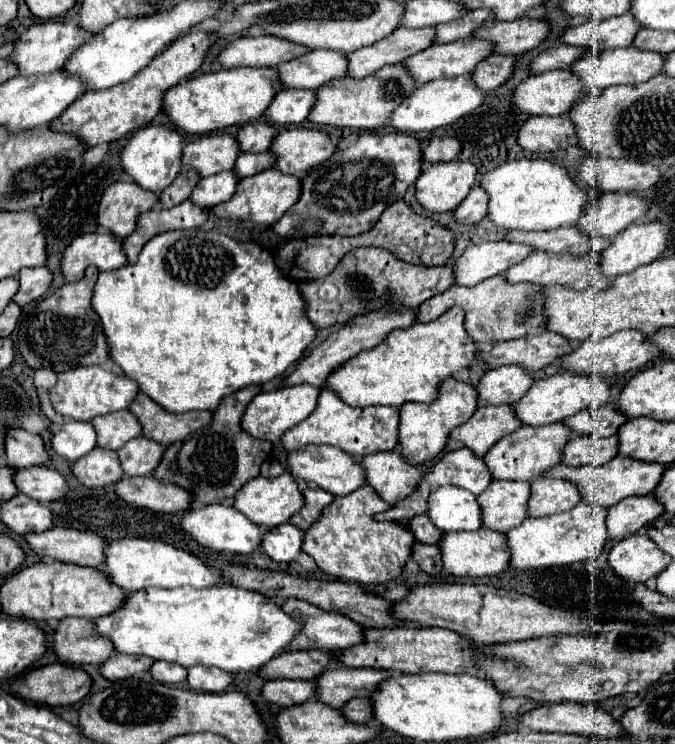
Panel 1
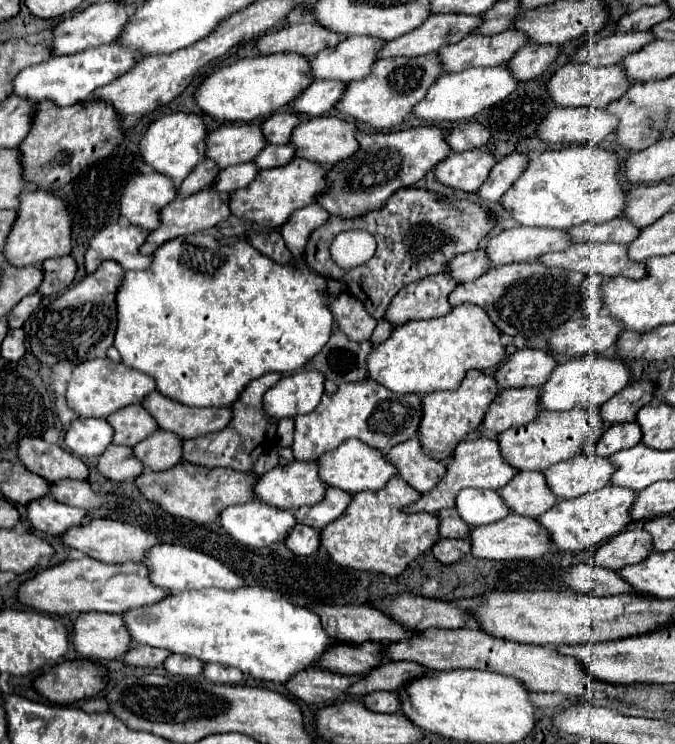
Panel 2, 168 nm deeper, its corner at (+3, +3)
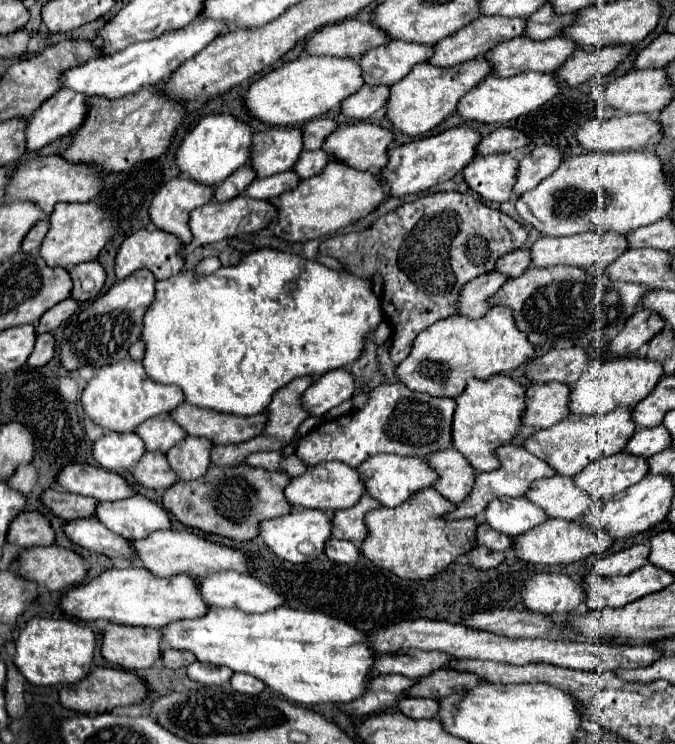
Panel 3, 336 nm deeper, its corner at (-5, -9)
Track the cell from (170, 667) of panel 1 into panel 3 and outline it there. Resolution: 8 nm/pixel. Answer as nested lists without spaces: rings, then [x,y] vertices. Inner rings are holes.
[[[194,662],[188,666],[188,676],[200,684],[216,684],[222,686],[226,682],[230,682],[232,678],[232,670],[230,668],[220,668],[220,666],[208,666],[202,662]]]

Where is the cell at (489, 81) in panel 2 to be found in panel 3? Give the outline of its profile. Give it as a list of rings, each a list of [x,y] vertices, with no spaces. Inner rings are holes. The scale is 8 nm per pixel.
[[[522,72],[510,78],[500,78],[500,76],[488,76],[484,82],[476,86],[476,90],[468,92],[464,100],[460,100],[460,108],[456,114],[460,114],[466,120],[474,122],[510,122],[514,118],[520,118],[546,102],[554,100],[562,92],[562,84],[556,78],[556,74],[542,74],[542,72]]]

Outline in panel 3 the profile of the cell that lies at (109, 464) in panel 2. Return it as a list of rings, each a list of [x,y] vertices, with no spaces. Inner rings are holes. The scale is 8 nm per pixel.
[[[148,452],[140,464],[132,470],[132,476],[146,488],[154,488],[158,492],[170,488],[178,482],[178,474],[170,468],[166,456],[162,452]]]

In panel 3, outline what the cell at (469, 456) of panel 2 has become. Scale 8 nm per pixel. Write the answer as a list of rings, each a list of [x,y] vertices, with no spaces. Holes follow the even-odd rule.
[[[506,444],[506,446],[500,446],[496,450],[496,456],[498,460],[502,462],[502,466],[498,470],[492,470],[492,472],[484,472],[484,474],[478,474],[476,476],[476,484],[470,492],[470,496],[458,504],[458,508],[450,514],[452,520],[456,518],[474,518],[474,516],[480,516],[486,506],[488,506],[488,500],[494,500],[494,498],[500,498],[500,496],[524,496],[526,490],[530,488],[530,484],[534,480],[540,480],[540,478],[546,478],[546,476],[554,476],[556,472],[540,458],[536,458],[534,454],[530,454],[528,450],[524,450],[522,446],[514,446],[514,444]]]

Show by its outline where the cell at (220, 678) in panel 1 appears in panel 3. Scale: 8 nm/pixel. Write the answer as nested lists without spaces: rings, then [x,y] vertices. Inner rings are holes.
[[[242,672],[234,674],[230,682],[232,682],[232,688],[242,694],[260,694],[266,688],[266,684],[262,680],[258,680],[256,676],[250,676],[250,674],[242,674]]]

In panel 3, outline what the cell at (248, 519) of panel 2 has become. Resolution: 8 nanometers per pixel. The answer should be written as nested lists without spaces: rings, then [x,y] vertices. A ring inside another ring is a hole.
[[[302,508],[302,510],[292,510],[290,514],[286,516],[280,516],[280,518],[272,518],[272,520],[266,520],[262,524],[262,530],[260,530],[260,538],[264,540],[264,544],[268,548],[274,550],[274,554],[282,560],[288,560],[288,562],[306,562],[308,556],[304,556],[300,550],[298,550],[298,544],[302,542],[312,542],[316,546],[316,554],[322,554],[324,552],[324,546],[326,546],[326,540],[332,536],[332,512],[322,512],[322,510],[316,510],[316,508]]]

